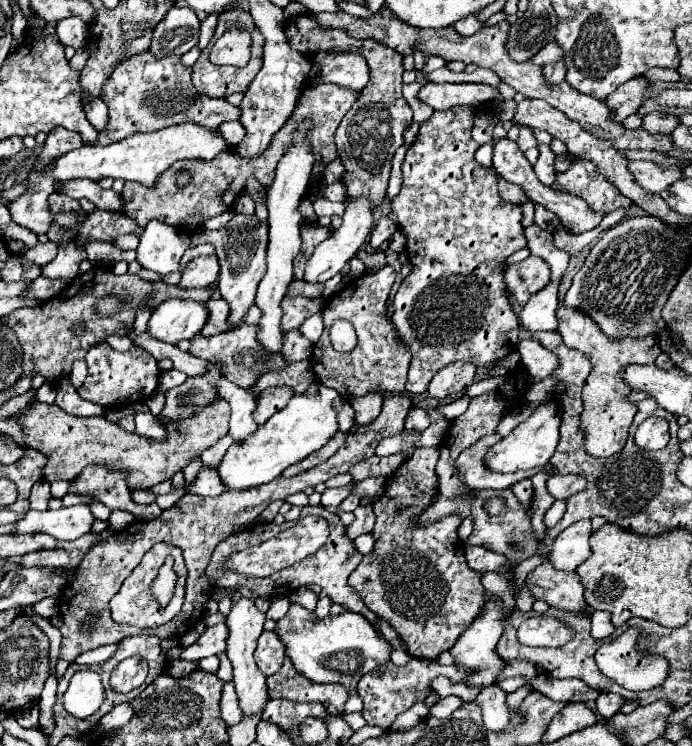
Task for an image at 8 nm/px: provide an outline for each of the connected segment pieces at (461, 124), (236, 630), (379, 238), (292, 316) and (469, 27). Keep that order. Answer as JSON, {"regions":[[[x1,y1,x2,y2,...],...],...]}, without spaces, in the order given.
{"regions":[[[468,106,434,112,434,116,420,126,416,142,406,152,402,164,402,190,390,204,392,216,408,236,406,254,412,264,410,276,402,280,392,302,392,322,412,352,406,382,406,392,410,394,426,392,432,376,458,360,472,362,478,368,490,368,514,352,520,340,520,320,504,294,506,284,502,272,506,258,526,246,524,228,520,224,522,210,518,204,500,198,492,168,484,168,474,160,478,144,470,136,472,126,474,112]],[[240,598,238,602,232,604,230,614,226,616,226,624,230,628,230,638,228,638,228,658,234,666,234,684,236,684,236,694,240,700,240,710,242,716,248,718,254,712,264,710,266,702,268,702,268,686,266,686,266,676,258,670,256,662,254,662,254,650,256,650,256,640,262,634,262,626,264,626,266,616,254,606,252,598]],[[388,216,380,218,380,220,376,222,376,226,372,228,370,246,372,246,372,248,380,248,386,240,390,240,390,236,392,236,396,230,398,230,398,226,396,226,396,222,394,222,392,218,388,218]],[[288,296,282,300,284,316,282,316,282,328,284,332,296,330,302,326,306,318,320,312,324,308,324,298,304,298,304,296]],[[470,14,470,16,466,16,464,20,458,20,458,22,454,24,454,28,456,28,462,36,472,36,472,34,478,32,482,26,484,26,484,22,478,20,476,14]]]}

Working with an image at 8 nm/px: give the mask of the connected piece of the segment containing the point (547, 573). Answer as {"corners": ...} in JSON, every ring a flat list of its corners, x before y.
{"corners":[[542,562,528,574,526,580,536,600,544,600,548,606,562,608,566,612,590,616,584,600,584,586,576,572,556,572,550,562]]}

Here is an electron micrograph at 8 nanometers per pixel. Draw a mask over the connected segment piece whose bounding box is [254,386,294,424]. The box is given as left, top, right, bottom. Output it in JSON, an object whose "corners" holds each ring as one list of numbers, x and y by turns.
{"corners":[[282,386,282,388,266,388,260,394,260,406,256,408,254,420,258,424,264,424,274,412,282,410,292,396,294,396,294,390,288,388,288,386]]}

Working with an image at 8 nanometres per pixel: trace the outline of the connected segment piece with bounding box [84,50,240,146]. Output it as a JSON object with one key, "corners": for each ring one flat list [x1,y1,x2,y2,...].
{"corners":[[150,50,134,54,120,62,110,78,102,86,100,98,108,106,108,126,98,132,96,142,86,142,92,146,108,146,136,132,156,132,166,126,194,122,206,128,218,128,226,120,238,120,240,108,228,104,224,98,210,98,192,88,190,66,184,66,180,56,156,58]]}

